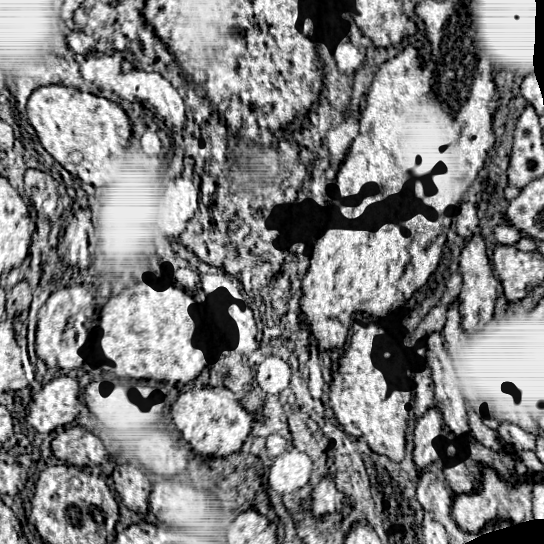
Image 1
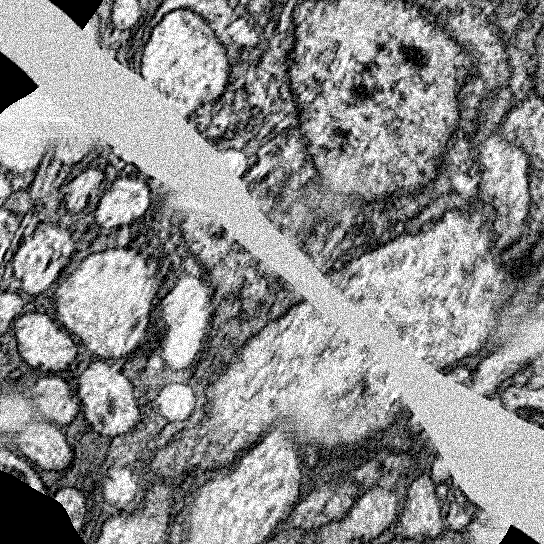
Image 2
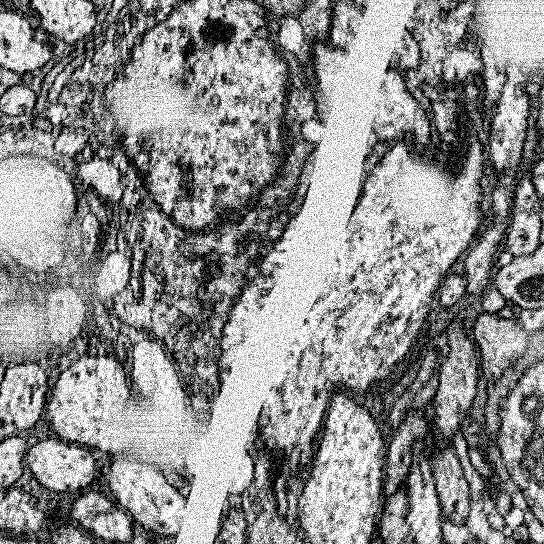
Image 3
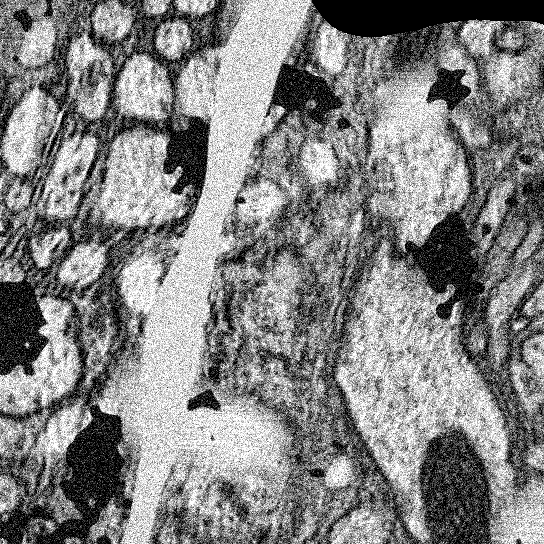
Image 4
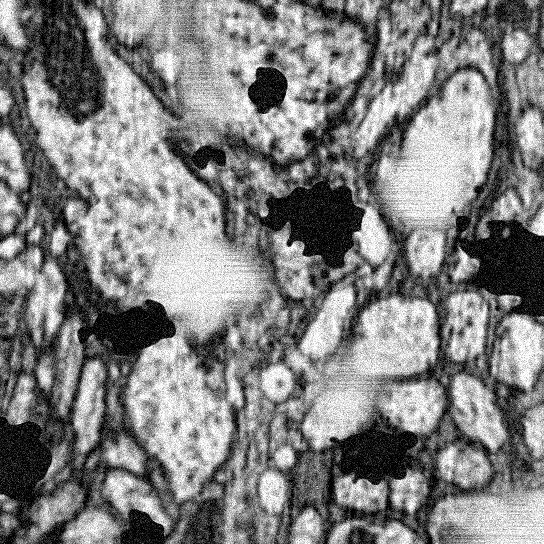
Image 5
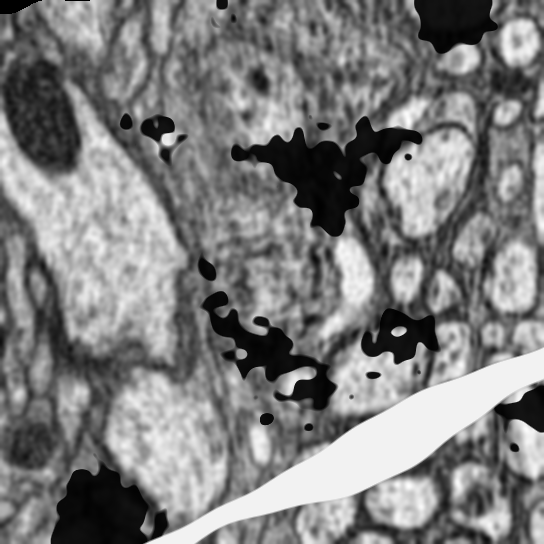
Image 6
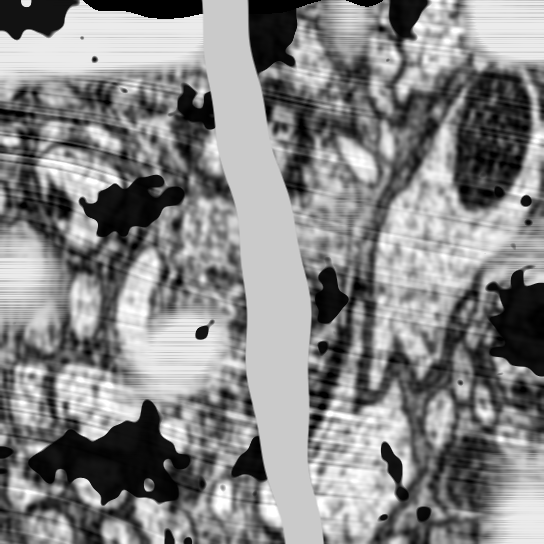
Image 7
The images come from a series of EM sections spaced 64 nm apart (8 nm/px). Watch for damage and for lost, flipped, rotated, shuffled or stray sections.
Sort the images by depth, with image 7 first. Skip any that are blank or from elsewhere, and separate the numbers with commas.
7, 6, 4, 5, 1, 3, 2

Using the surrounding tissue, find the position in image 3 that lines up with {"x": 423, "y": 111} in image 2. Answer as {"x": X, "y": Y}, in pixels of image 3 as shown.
{"x": 253, "y": 81}

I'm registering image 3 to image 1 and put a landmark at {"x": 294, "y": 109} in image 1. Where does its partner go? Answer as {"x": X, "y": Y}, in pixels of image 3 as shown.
{"x": 233, "y": 188}

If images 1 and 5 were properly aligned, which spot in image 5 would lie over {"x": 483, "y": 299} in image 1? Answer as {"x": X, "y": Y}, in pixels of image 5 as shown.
{"x": 40, "y": 336}

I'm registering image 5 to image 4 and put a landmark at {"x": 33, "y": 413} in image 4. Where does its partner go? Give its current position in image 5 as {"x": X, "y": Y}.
{"x": 443, "y": 83}

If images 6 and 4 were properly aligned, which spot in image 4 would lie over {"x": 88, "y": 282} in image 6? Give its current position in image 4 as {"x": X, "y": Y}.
{"x": 429, "y": 349}

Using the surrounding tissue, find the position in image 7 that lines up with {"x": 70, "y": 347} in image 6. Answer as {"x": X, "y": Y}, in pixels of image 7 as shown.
{"x": 439, "y": 368}

